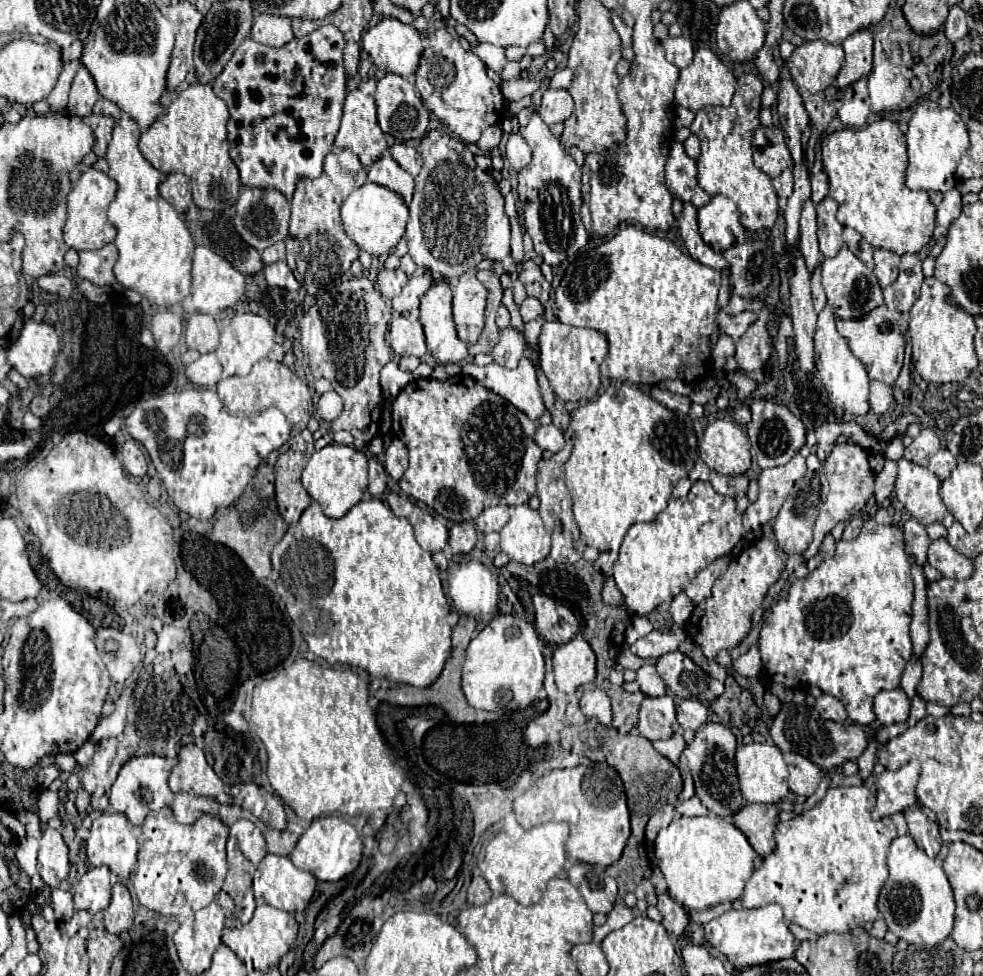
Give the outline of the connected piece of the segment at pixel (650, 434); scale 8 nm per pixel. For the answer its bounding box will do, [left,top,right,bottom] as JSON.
[564,381,698,553]

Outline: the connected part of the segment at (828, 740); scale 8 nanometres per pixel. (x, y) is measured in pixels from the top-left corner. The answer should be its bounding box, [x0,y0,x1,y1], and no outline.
[770,703,868,769]

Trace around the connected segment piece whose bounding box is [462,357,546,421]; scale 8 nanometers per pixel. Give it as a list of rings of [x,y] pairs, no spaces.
[[[524,357],[516,369],[506,369],[496,363],[490,363],[486,367],[468,363],[462,367],[462,373],[476,379],[480,385],[498,393],[500,397],[508,399],[532,421],[540,419],[546,409],[542,401],[542,391],[536,381],[536,369],[530,357]]]

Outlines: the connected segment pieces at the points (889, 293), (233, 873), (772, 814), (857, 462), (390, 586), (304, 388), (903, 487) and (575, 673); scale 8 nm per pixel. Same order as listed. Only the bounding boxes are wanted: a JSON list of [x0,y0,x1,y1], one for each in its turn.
[[884,253,924,313],[222,843,256,923],[732,803,782,859],[804,439,874,561],[272,499,450,687],[218,359,312,413],[896,459,948,525],[552,633,596,693]]

